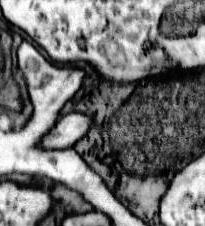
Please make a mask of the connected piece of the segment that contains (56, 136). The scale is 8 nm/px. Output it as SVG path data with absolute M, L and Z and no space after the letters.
M72 112L66 114L64 118L60 118L56 122L56 126L40 140L40 148L48 148L48 150L64 150L64 148L72 148L90 128L90 118L80 114L80 112Z

